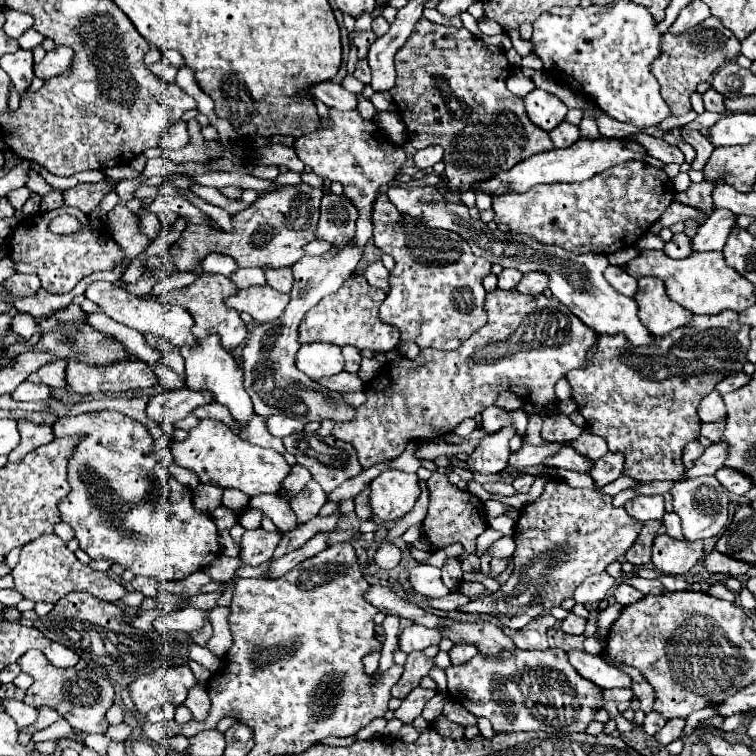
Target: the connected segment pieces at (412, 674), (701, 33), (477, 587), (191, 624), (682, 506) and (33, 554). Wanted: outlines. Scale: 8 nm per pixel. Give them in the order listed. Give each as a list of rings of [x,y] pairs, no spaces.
[[[413,652],[407,656],[407,662],[405,662],[405,670],[403,670],[403,676],[399,678],[399,682],[391,688],[391,696],[393,698],[399,698],[403,700],[413,688],[419,686],[419,680],[423,676],[429,676],[431,668],[433,668],[433,660],[427,658],[423,652]]]
[[[709,16],[705,22],[697,24],[695,28],[673,36],[671,32],[665,32],[661,36],[661,54],[651,62],[651,74],[657,78],[661,86],[661,96],[671,108],[671,116],[681,116],[691,110],[689,96],[697,90],[697,84],[709,82],[717,68],[723,64],[735,60],[739,56],[741,42],[717,22],[717,18]]]
[[[463,582],[463,584],[459,584],[459,588],[457,588],[461,594],[465,594],[465,596],[479,596],[479,594],[483,594],[485,592],[485,586],[483,584],[479,584],[479,582]]]
[[[183,608],[183,610],[177,610],[173,614],[159,616],[153,622],[153,626],[161,634],[167,634],[167,632],[193,632],[193,630],[203,628],[203,622],[205,622],[205,612],[203,610]]]
[[[701,476],[695,480],[677,480],[669,490],[673,496],[673,512],[681,518],[685,540],[705,540],[717,536],[727,522],[727,490],[717,482],[715,476]]]
[[[41,534],[37,540],[29,542],[21,550],[21,560],[11,570],[11,576],[15,580],[15,590],[23,594],[23,598],[31,598],[35,602],[57,602],[69,592],[89,592],[91,596],[105,600],[105,602],[117,602],[127,592],[119,582],[111,580],[105,572],[95,572],[89,566],[81,564],[75,554],[65,546],[65,542],[55,534]]]

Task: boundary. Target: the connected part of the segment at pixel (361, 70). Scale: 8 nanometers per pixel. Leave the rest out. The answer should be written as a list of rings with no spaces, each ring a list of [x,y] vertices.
[[[359,60],[359,62],[357,62],[357,70],[355,70],[353,76],[355,76],[359,82],[363,82],[363,84],[369,84],[369,82],[371,82],[371,68],[369,68],[367,60]]]

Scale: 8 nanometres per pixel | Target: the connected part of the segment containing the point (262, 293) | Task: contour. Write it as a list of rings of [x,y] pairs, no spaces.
[[[263,284],[263,286],[249,286],[237,290],[233,296],[227,296],[223,302],[227,308],[235,308],[237,312],[251,314],[255,322],[261,324],[261,322],[277,320],[281,316],[281,310],[285,310],[289,302],[289,294],[277,292],[267,284]]]

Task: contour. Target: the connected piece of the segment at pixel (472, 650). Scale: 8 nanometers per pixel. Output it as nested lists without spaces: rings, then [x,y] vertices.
[[[455,644],[451,650],[449,650],[449,656],[451,656],[451,664],[459,666],[459,664],[465,664],[469,658],[473,658],[477,654],[477,648],[473,644]]]

